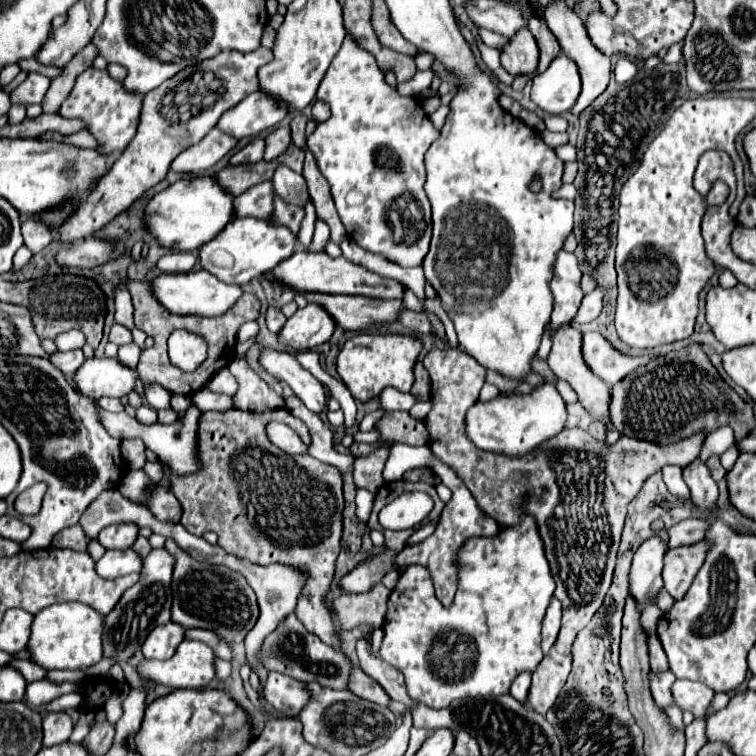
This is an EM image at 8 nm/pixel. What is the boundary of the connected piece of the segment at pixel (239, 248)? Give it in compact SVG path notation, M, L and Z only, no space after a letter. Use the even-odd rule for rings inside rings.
M238 217L220 235L216 235L200 249L200 265L224 283L246 285L252 279L272 271L278 263L292 257L296 241L296 235L288 227L270 223L270 219Z

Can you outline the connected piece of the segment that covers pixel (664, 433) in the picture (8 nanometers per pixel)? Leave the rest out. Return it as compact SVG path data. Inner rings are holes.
M700 345L660 355L612 387L610 423L622 435L648 439L656 443L674 443L700 429L714 431L718 425L730 425L736 439L744 439L754 427L752 405L744 403L730 389Z

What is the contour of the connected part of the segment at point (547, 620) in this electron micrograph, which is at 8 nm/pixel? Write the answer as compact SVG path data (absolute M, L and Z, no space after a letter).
M552 599L546 611L546 617L542 621L542 651L548 653L550 647L554 645L556 637L558 637L558 629L560 629L560 617L562 617L562 607L558 603L558 599Z

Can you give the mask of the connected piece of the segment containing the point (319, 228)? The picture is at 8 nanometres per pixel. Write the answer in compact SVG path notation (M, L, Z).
M320 219L316 221L316 231L314 231L314 237L312 237L312 243L310 243L310 247L308 247L308 251L312 251L312 253L322 253L324 249L326 249L326 243L328 243L328 233L330 233L330 229L324 225L324 223L320 223Z

